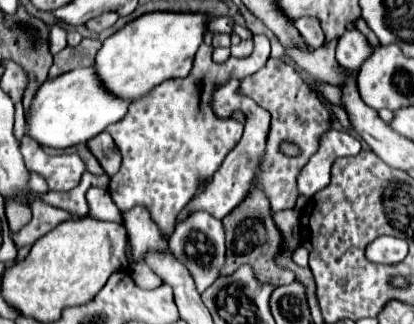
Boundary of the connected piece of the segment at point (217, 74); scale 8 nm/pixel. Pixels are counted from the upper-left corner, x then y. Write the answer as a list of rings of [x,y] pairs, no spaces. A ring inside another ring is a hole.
[[[254,35],[253,42],[254,51],[250,57],[237,59],[231,56],[223,64],[214,63],[212,49],[208,49],[208,45],[202,45],[194,57],[194,67],[190,71],[190,77],[182,81],[170,79],[156,85],[148,95],[132,101],[130,113],[118,125],[110,125],[110,129],[106,129],[122,153],[122,167],[118,173],[110,177],[110,185],[108,185],[108,193],[120,211],[132,209],[134,205],[146,205],[146,209],[150,209],[150,215],[154,215],[154,221],[158,221],[158,225],[162,225],[166,233],[172,233],[174,213],[180,213],[184,205],[194,197],[198,187],[220,169],[228,151],[242,137],[244,125],[240,121],[230,121],[230,119],[222,121],[220,117],[214,117],[214,111],[210,109],[210,101],[212,101],[212,93],[220,85],[224,85],[230,79],[243,79],[246,75],[252,75],[258,69],[262,69],[270,55],[270,41],[264,35]]]

